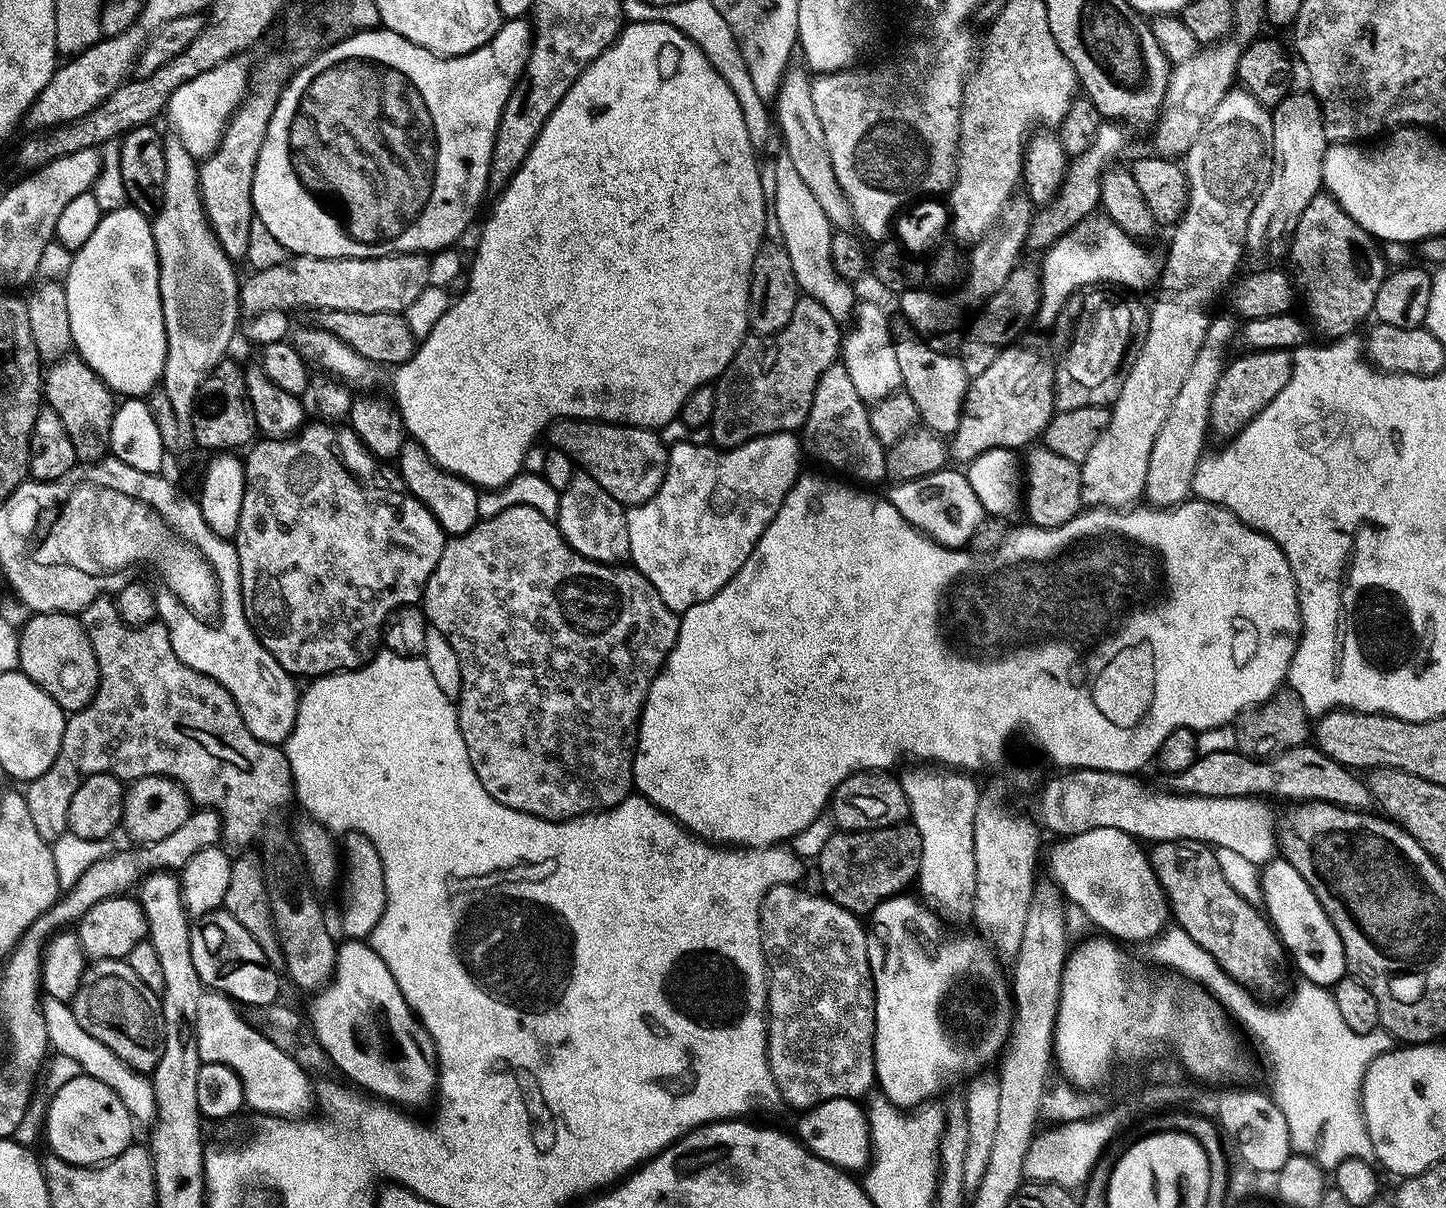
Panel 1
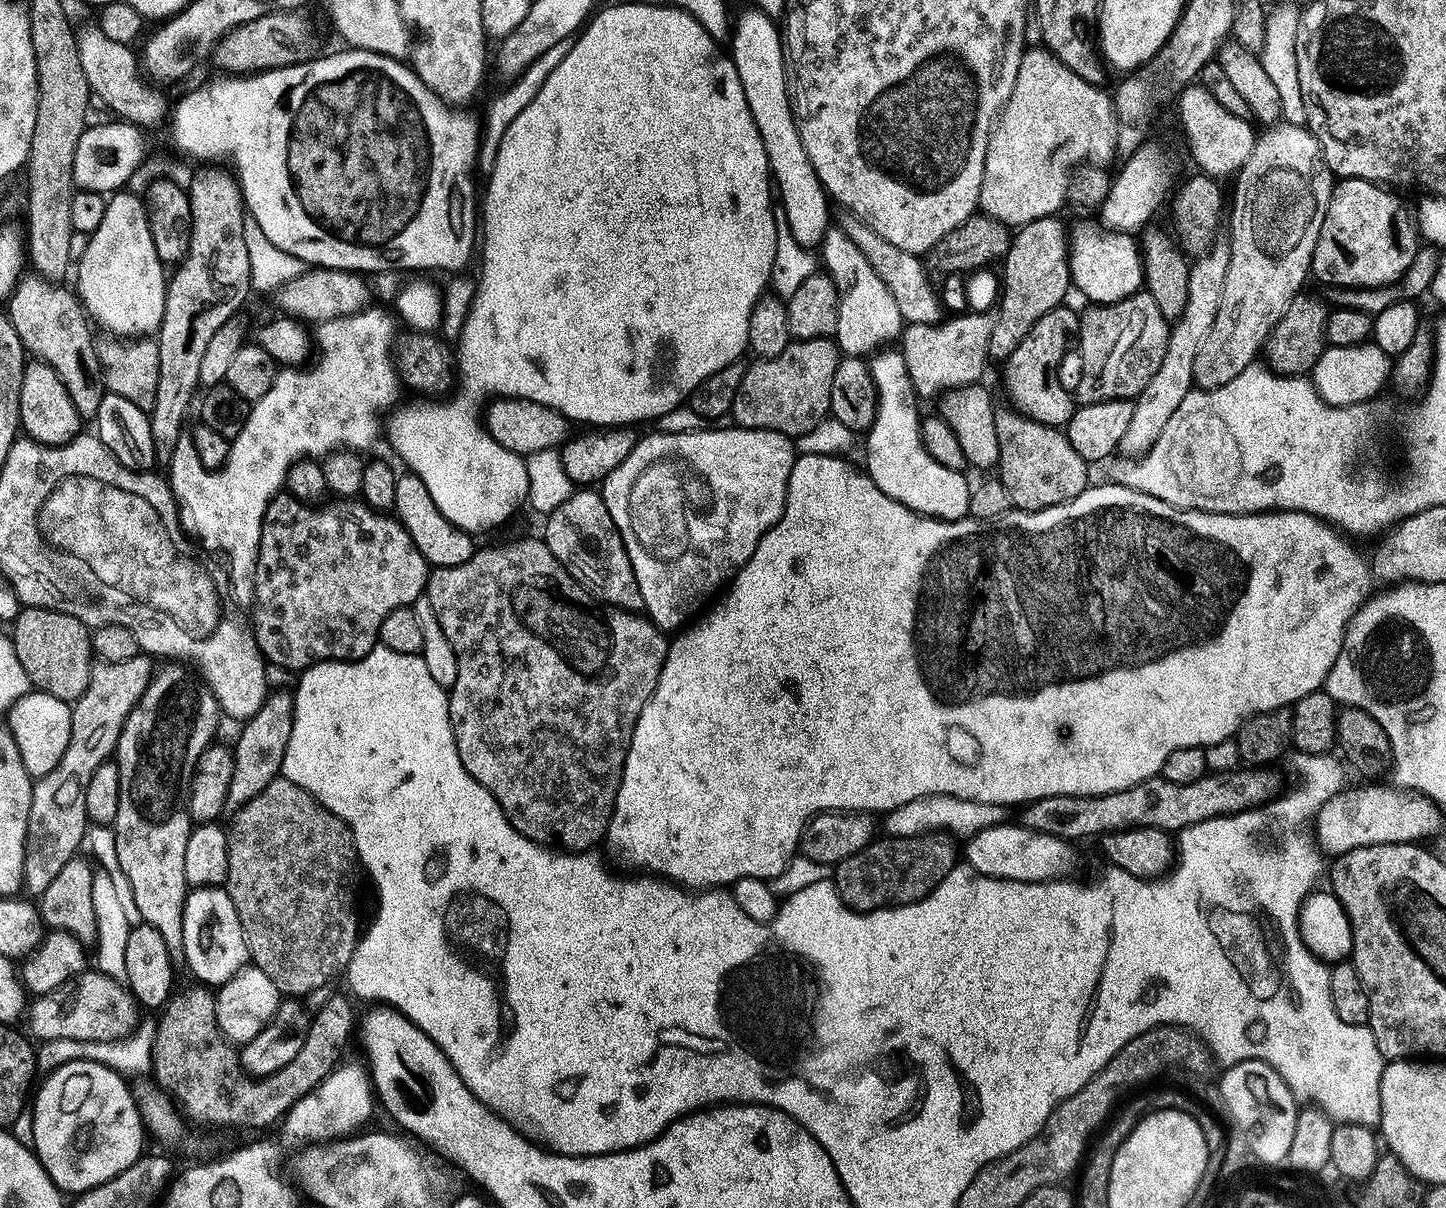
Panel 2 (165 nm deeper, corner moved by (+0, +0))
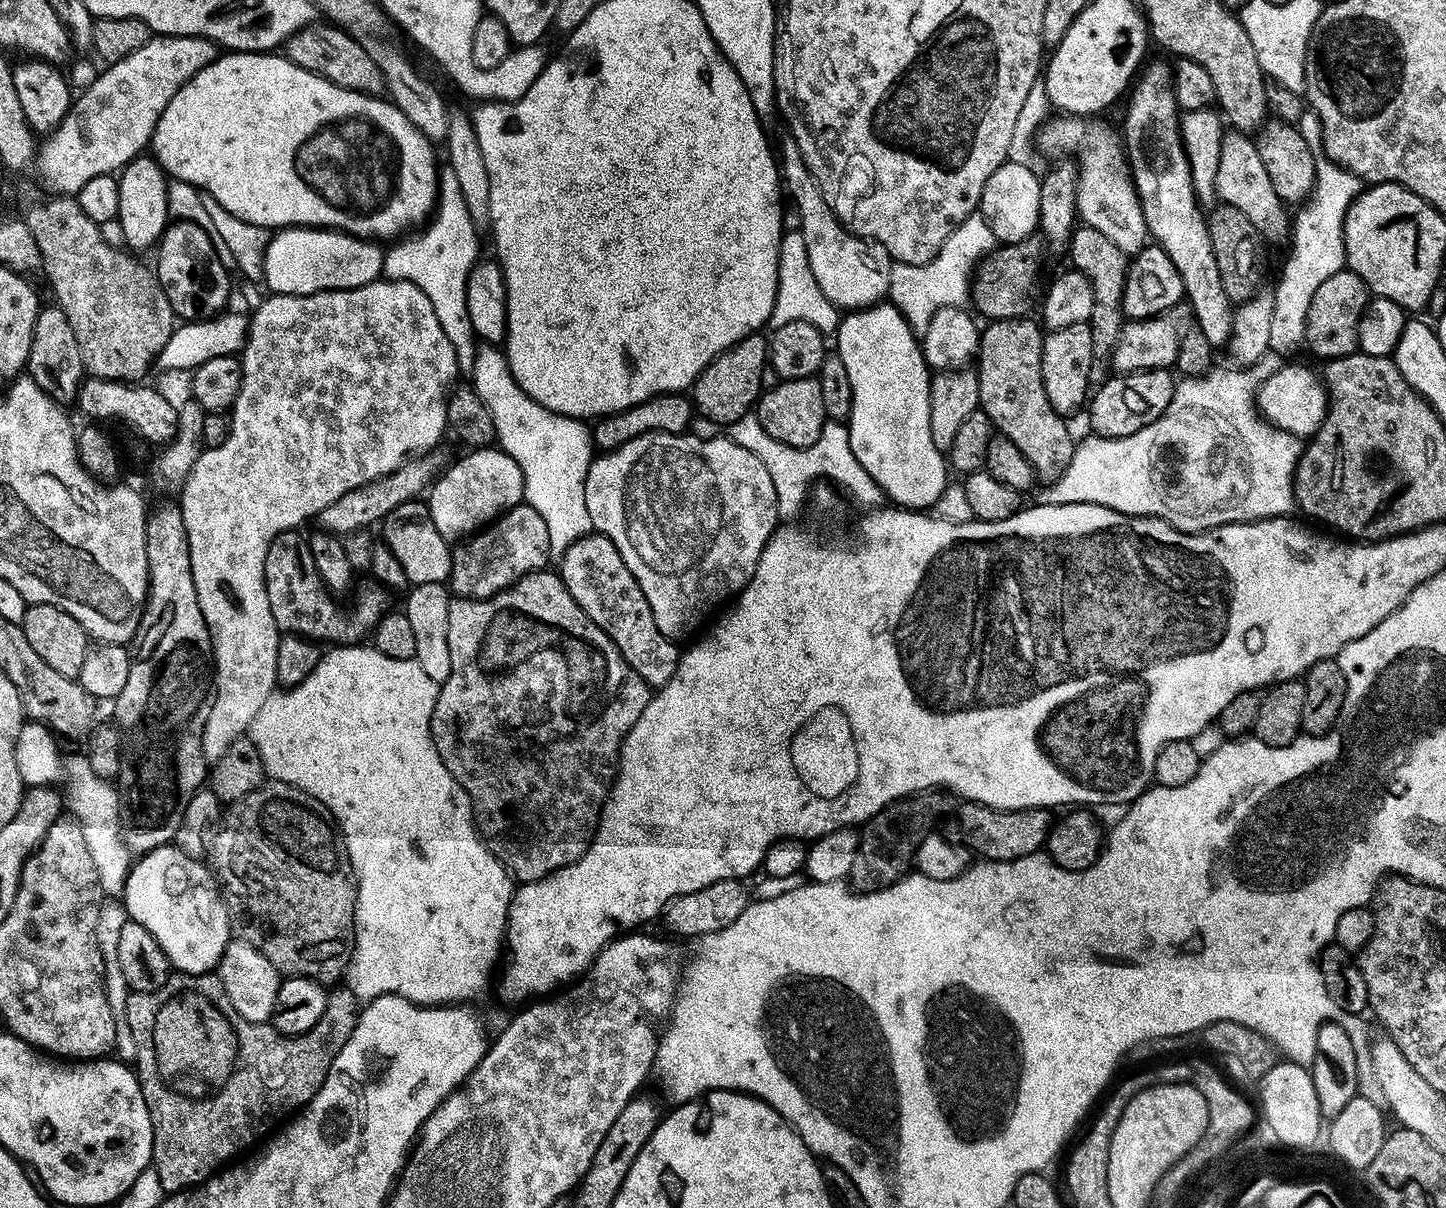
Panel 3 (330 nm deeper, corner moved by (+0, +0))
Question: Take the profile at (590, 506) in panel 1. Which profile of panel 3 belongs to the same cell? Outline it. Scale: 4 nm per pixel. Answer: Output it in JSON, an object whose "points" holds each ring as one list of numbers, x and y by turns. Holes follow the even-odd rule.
{"points":[[593,530,564,549,559,560,558,574,563,578,566,590,570,590,574,602,578,602,584,613,611,638,614,646,618,646,622,658,646,681,649,689,659,690,666,682,670,682,680,661,681,649,679,647,676,649,670,637,662,634,662,630,658,630,658,622,654,622,650,602,646,602,642,586,638,586,634,574,630,574,630,570,626,567,626,562,622,562,618,546,614,546,614,542,610,542,610,538,606,538,601,532]]}

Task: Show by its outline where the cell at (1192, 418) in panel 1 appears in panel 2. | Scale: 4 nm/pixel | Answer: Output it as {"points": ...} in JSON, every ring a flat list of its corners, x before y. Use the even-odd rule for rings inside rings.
{"points":[[1277,122,1264,133,1261,131,1256,137,1256,144,1252,147,1250,158,1240,167,1236,180,1236,193,1230,196,1230,208,1232,204,1232,237,1226,240,1230,250,1230,266,1226,270,1226,282,1222,286,1222,302,1218,302,1218,314,1214,314,1214,326,1210,326,1210,334,1198,346,1198,358,1194,358,1194,374,1192,375,1195,387,1200,390,1226,386,1230,378,1238,378,1246,366,1250,366,1257,359,1258,353,1263,349,1264,343,1268,340,1268,335,1273,326,1286,314,1286,306,1295,296,1301,295,1304,279,1312,272,1312,255,1314,254,1314,242,1318,242,1318,230,1322,230,1322,218,1326,218,1326,206,1330,206,1330,194,1334,177,1332,171,1326,166,1322,158,1322,150,1318,142,1313,138,1305,125,1292,125,1285,122]]}

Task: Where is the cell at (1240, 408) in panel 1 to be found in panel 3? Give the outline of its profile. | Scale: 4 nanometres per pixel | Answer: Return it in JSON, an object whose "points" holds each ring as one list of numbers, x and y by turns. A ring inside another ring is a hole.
{"points":[[1341,270,1330,274,1330,278,1326,278,1326,282,1322,282,1322,286,1318,286,1318,290,1314,290,1314,298,1310,302,1310,310,1308,311,1308,325,1304,331,1304,344,1316,356,1321,356,1321,361,1327,362,1336,360,1339,356,1351,356,1357,351,1356,343,1358,342,1358,334,1356,333,1356,324,1360,320,1360,311,1368,305,1370,293,1368,285,1362,278,1358,278,1358,274,1347,270]]}

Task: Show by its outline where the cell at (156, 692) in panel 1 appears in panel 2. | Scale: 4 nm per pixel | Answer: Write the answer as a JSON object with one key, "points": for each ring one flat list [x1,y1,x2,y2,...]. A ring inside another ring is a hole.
{"points":[[139,654,122,662,100,660,93,663,90,682,84,693,71,705,72,725,66,754,50,774,32,785,28,837,24,847,24,887,29,897,38,898,58,878,66,862,77,859,76,852,86,840,85,825,72,824,82,816,82,797,91,776,103,763,111,761,122,726,142,698,154,675,153,657],[29,892,29,893,28,893]]}

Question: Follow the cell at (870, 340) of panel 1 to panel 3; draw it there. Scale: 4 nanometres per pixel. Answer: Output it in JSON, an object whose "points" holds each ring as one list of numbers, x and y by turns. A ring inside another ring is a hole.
{"points":[[784,138,780,148,778,144,778,156,782,184,787,195,789,192,796,203,796,212,800,215,798,231,805,236,810,267,815,281,822,288,822,294,840,310,871,308,873,304,881,303,888,295,890,270,894,263,892,257,880,244,854,235,841,224,820,193,806,162,802,162,798,146,792,139]]}

